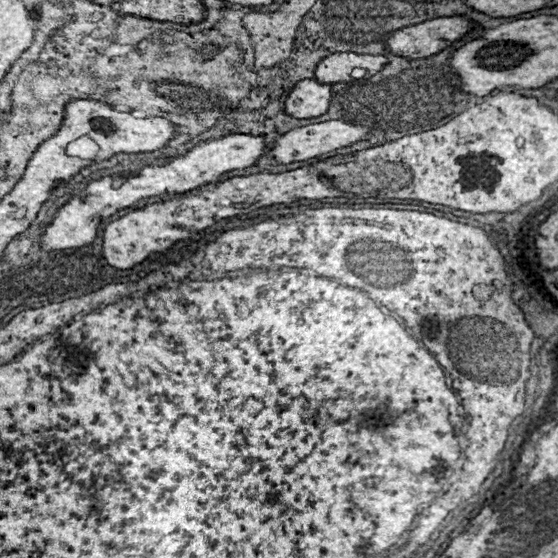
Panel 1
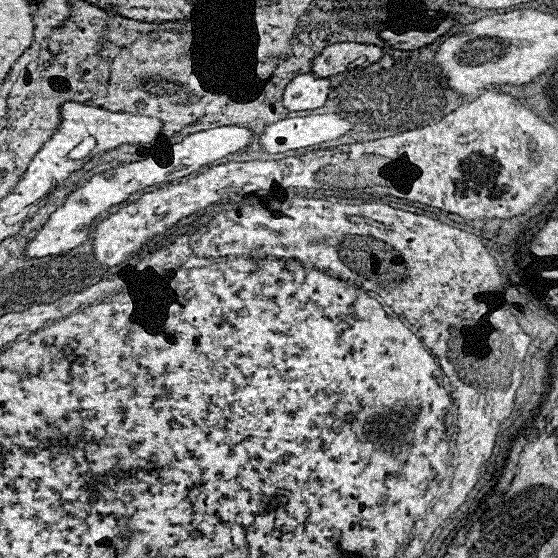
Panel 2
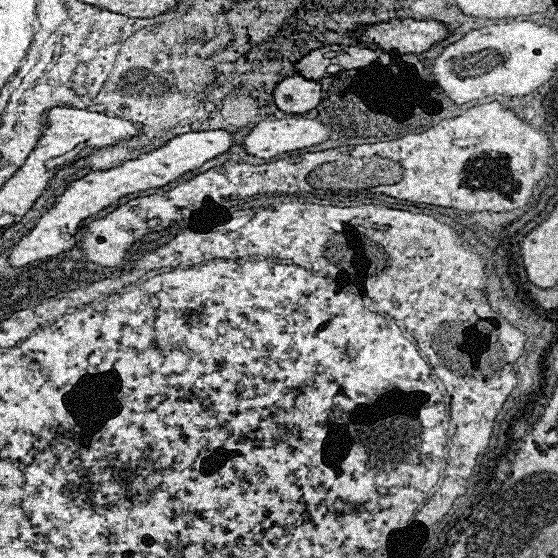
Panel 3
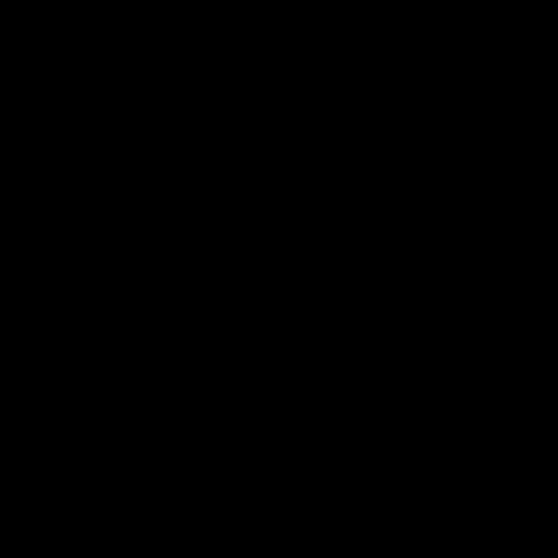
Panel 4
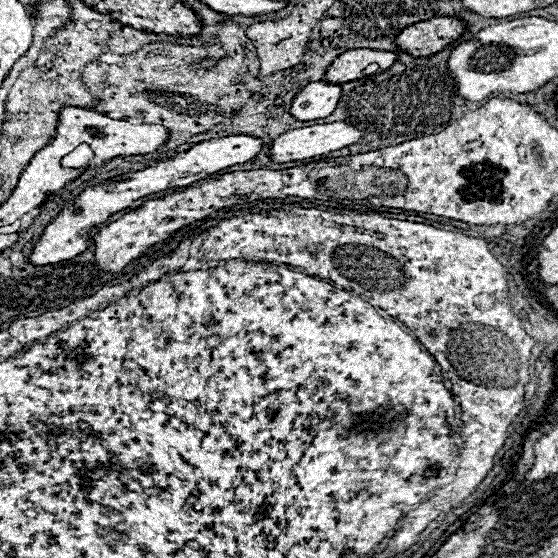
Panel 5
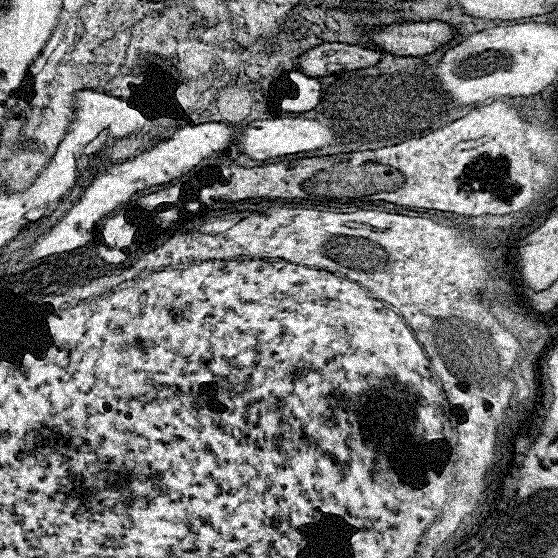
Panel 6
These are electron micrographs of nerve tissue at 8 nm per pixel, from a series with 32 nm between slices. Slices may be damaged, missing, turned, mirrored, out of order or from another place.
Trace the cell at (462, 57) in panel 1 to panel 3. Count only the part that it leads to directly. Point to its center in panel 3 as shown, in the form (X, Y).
(516, 59)

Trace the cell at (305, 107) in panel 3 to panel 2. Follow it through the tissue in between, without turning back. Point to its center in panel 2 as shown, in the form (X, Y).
(305, 94)

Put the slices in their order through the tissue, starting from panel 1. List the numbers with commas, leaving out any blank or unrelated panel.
1, 5, 2, 6, 3

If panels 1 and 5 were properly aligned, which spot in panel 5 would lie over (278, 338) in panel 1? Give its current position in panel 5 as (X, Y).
(271, 336)

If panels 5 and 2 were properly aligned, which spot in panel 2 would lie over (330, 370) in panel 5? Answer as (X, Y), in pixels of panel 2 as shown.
(345, 373)

